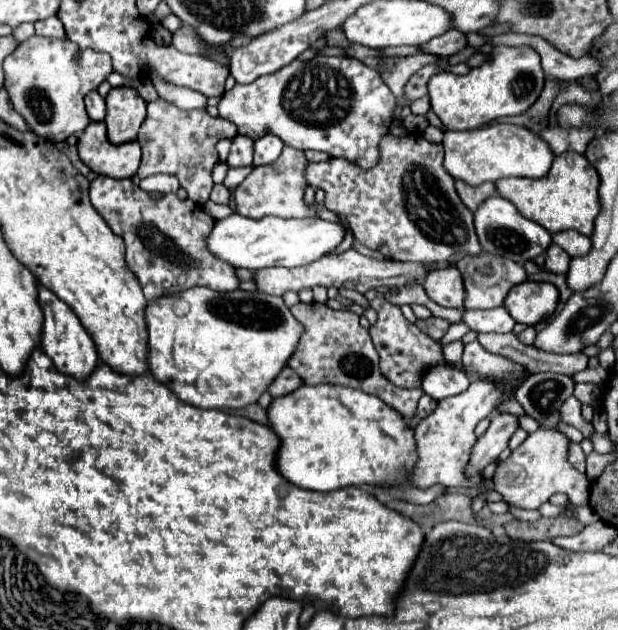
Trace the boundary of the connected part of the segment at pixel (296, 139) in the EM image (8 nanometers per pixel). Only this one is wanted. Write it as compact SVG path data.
M316 56L312 60L294 60L274 74L256 78L250 84L236 84L230 92L224 92L218 112L220 118L236 124L238 134L252 140L264 134L276 134L286 146L298 150L322 150L334 158L346 158L362 168L372 168L378 160L378 142L390 126L396 98L382 82L378 70L346 56Z

